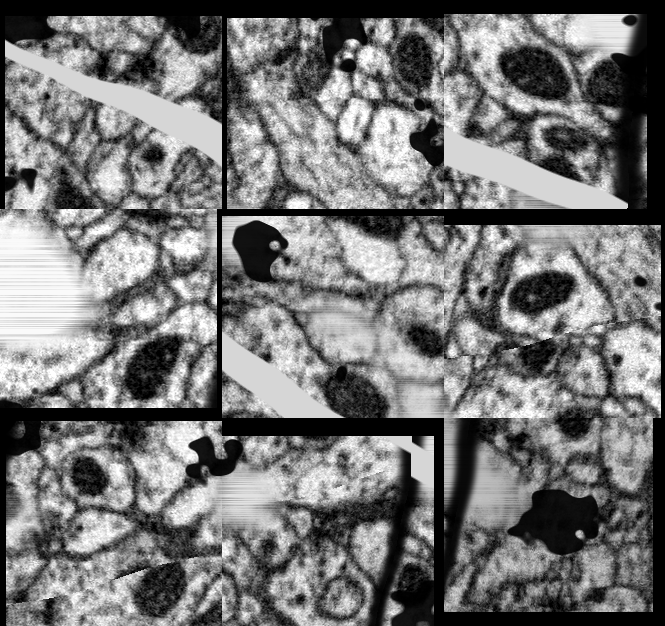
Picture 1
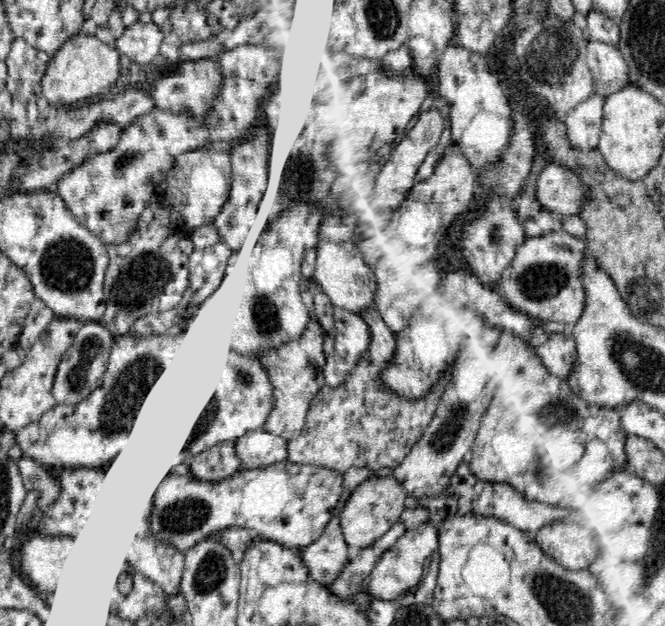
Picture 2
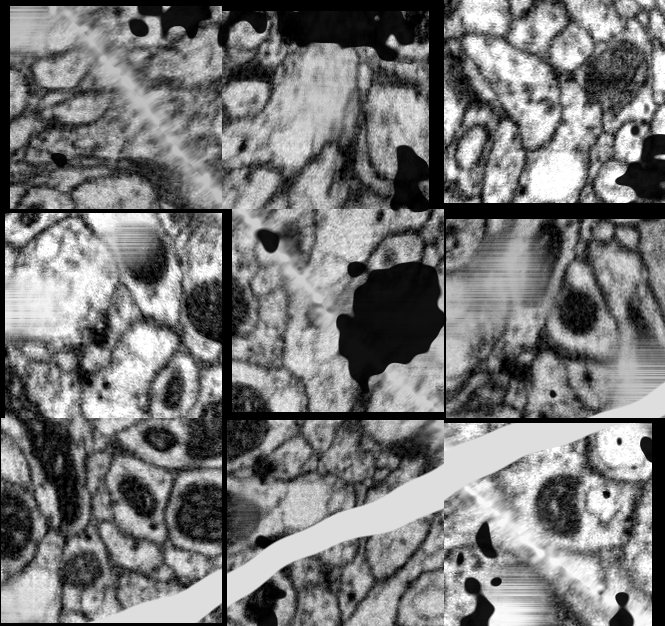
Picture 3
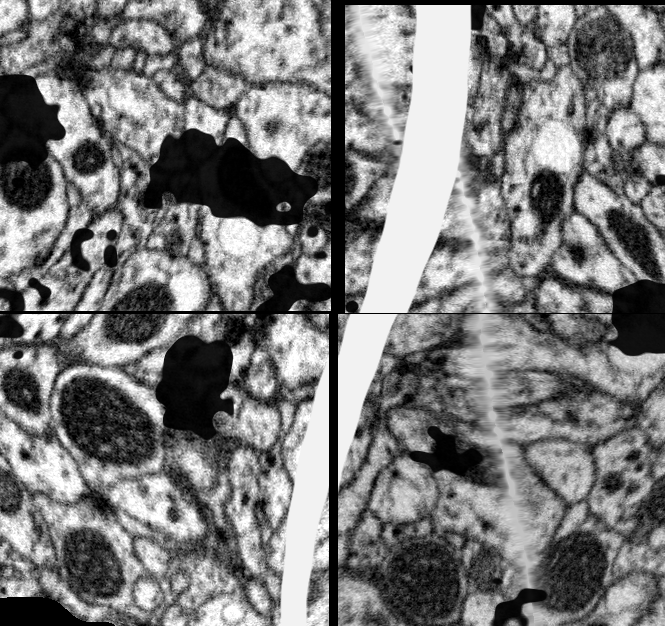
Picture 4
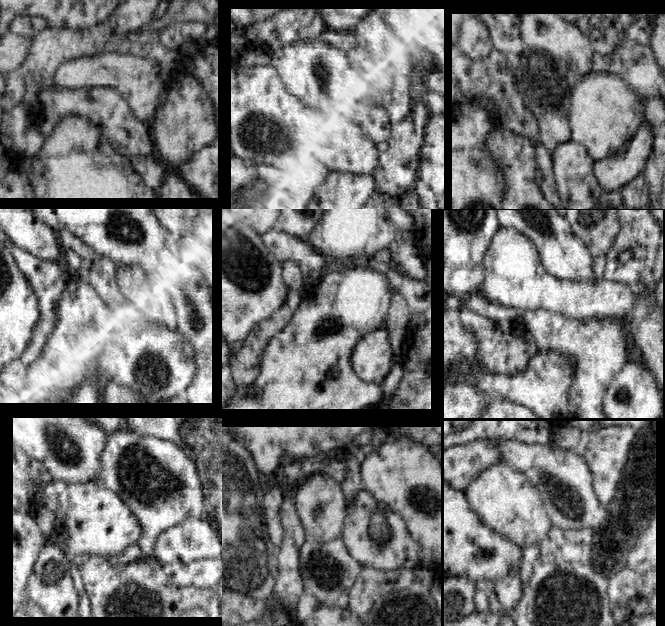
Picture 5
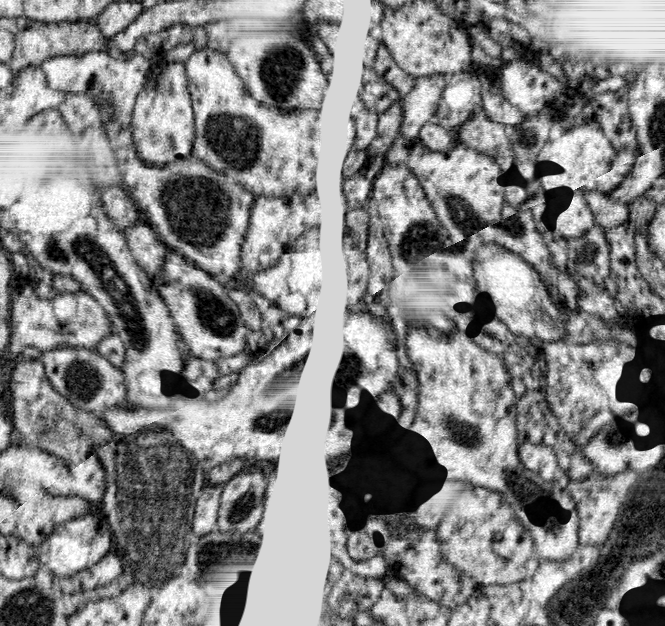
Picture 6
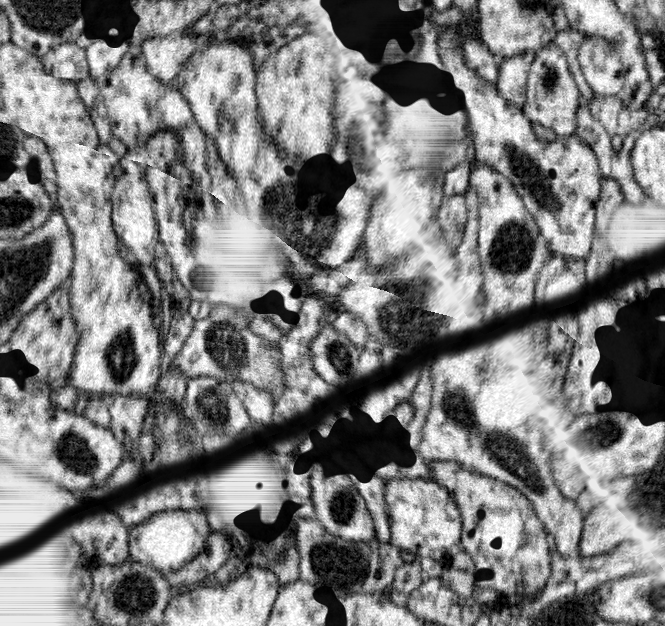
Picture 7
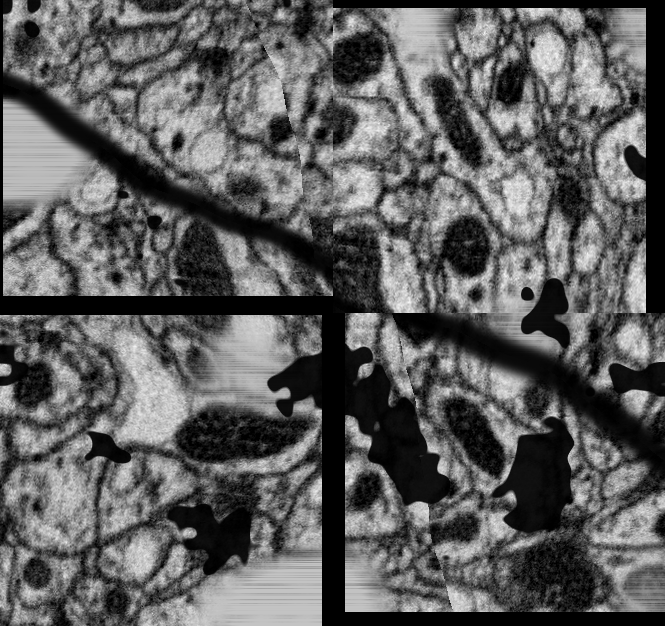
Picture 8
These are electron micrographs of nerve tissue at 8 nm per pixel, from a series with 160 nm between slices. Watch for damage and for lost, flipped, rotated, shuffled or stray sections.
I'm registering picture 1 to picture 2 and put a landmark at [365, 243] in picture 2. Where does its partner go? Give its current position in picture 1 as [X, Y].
[118, 442]

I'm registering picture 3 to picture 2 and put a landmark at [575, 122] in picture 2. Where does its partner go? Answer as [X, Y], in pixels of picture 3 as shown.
[626, 124]

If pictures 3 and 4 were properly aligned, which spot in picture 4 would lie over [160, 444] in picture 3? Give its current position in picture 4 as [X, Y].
[59, 350]

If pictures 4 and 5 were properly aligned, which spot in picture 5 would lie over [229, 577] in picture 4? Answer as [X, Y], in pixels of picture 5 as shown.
[257, 618]

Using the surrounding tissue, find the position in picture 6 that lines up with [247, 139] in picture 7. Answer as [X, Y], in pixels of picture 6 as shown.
[133, 141]

